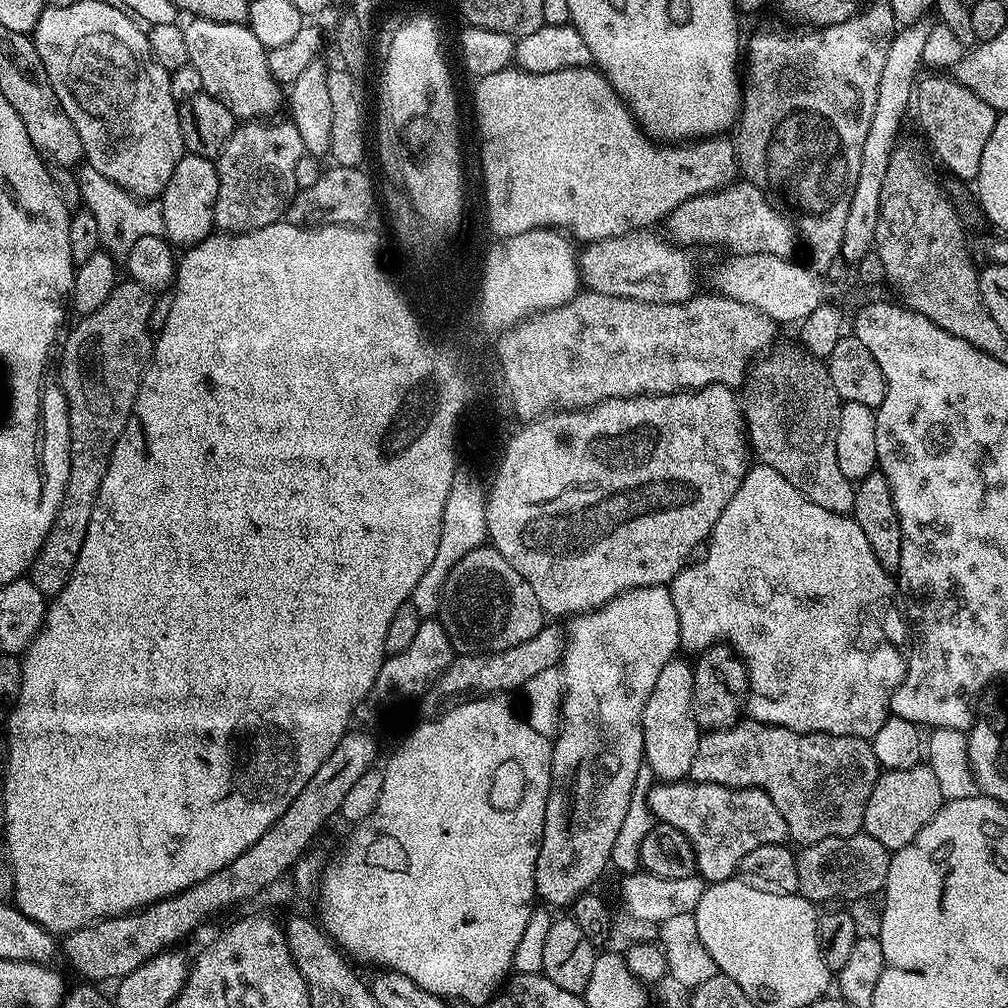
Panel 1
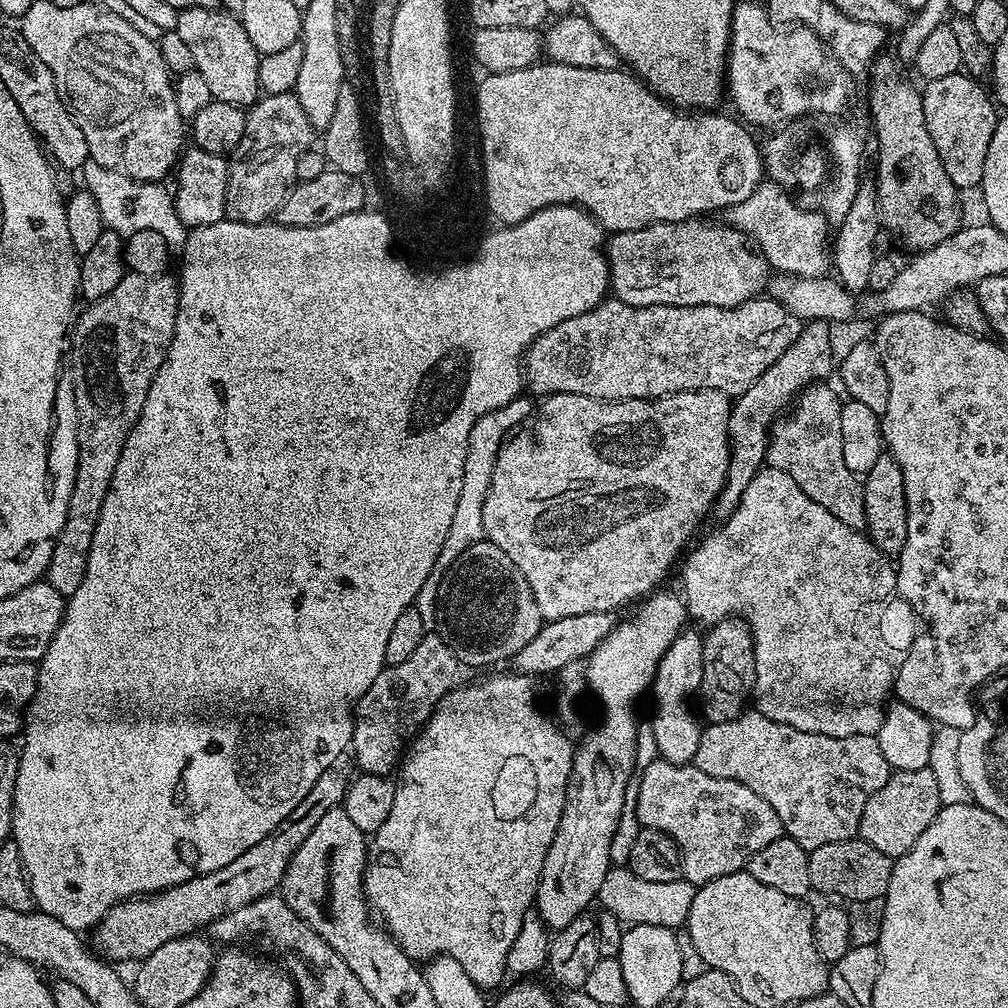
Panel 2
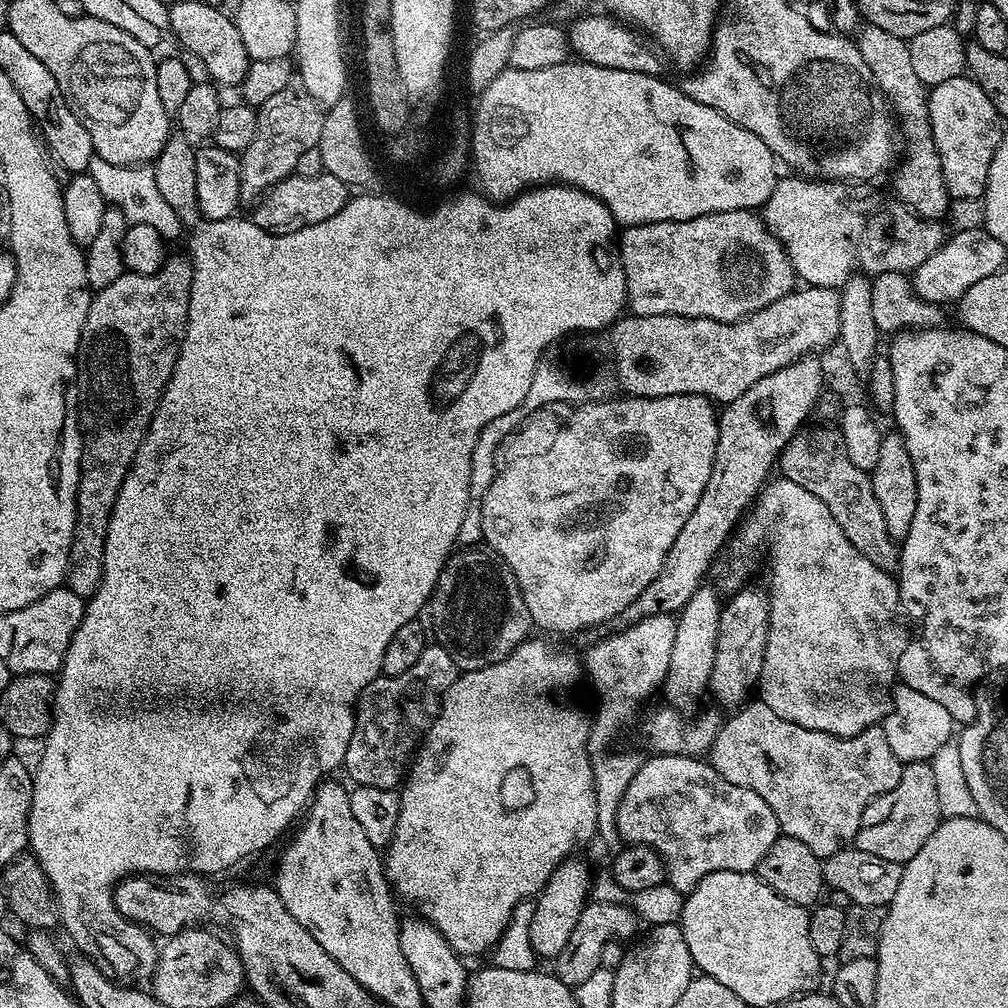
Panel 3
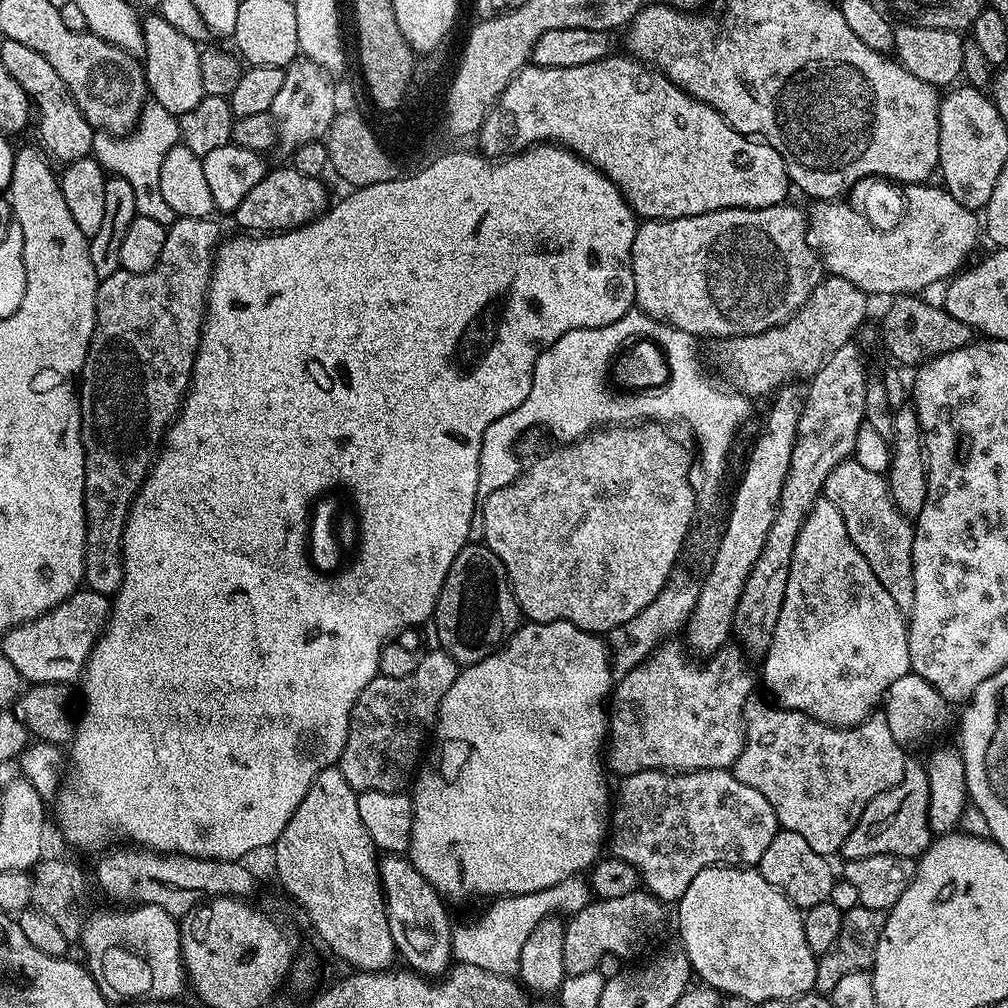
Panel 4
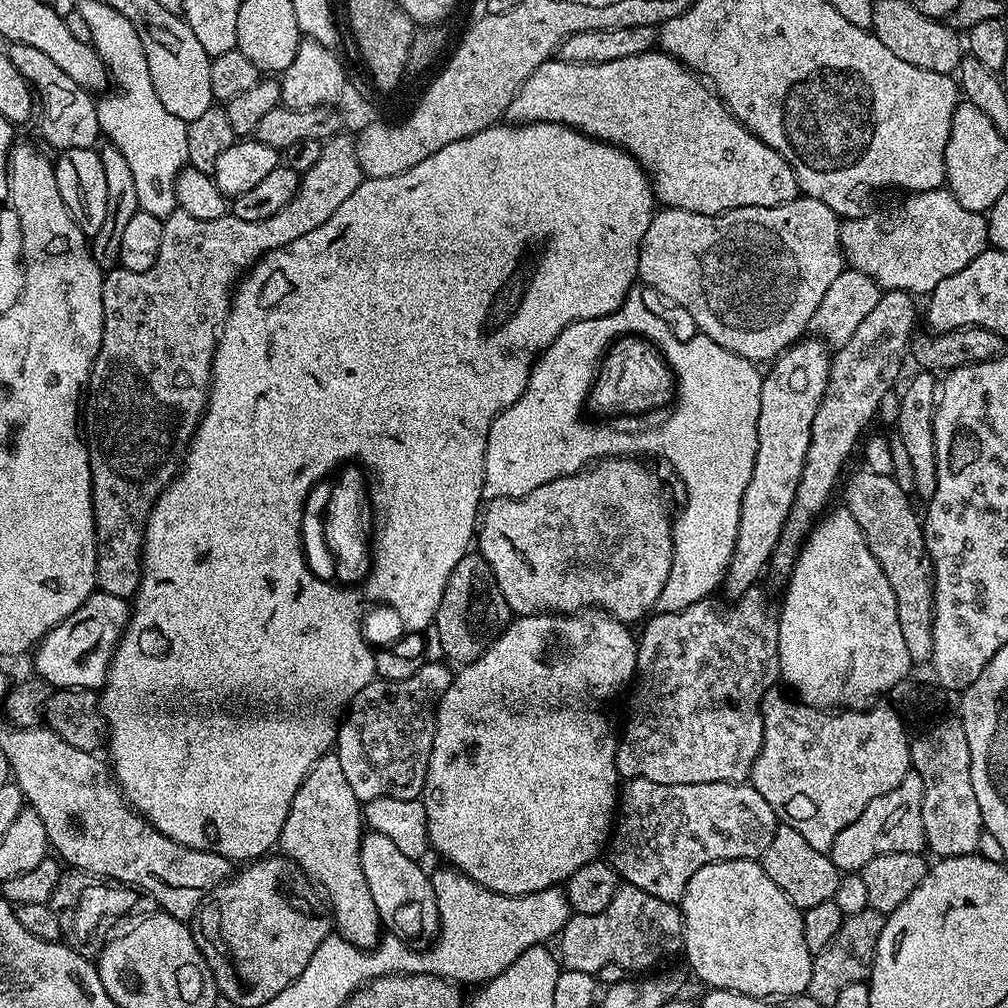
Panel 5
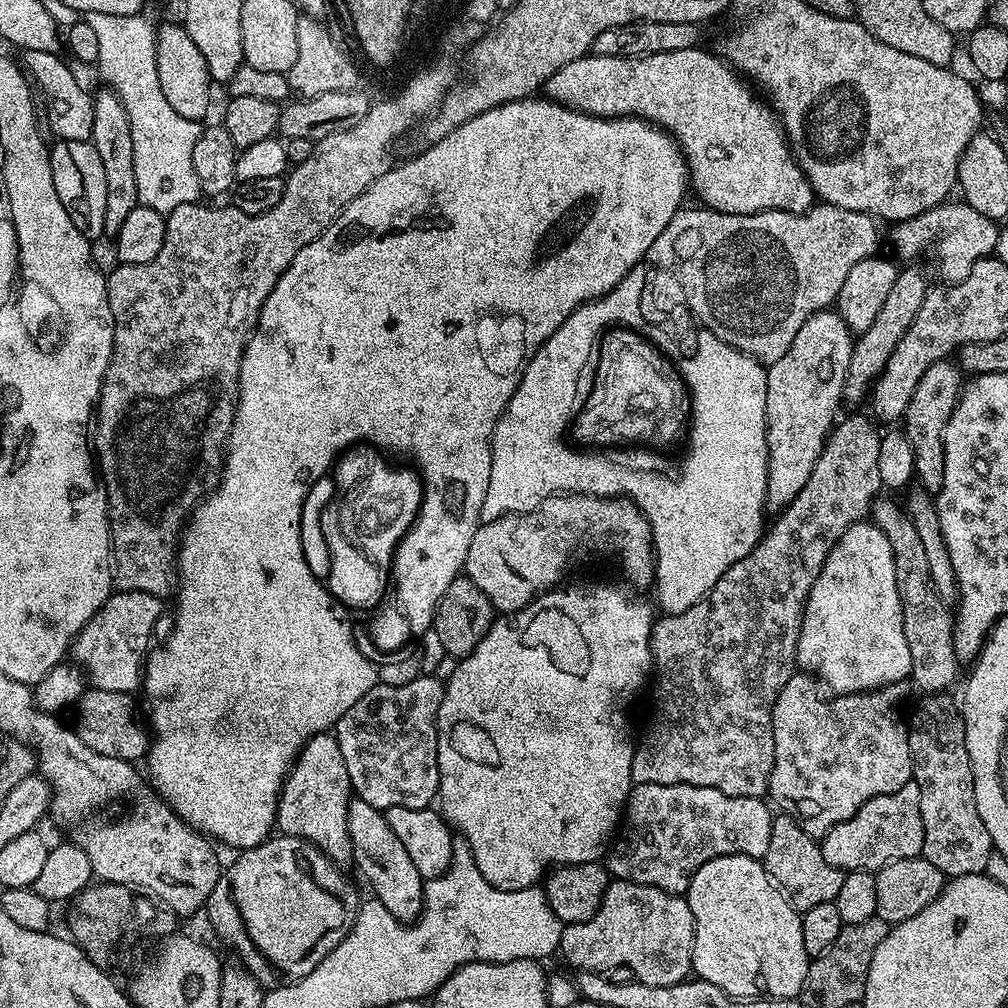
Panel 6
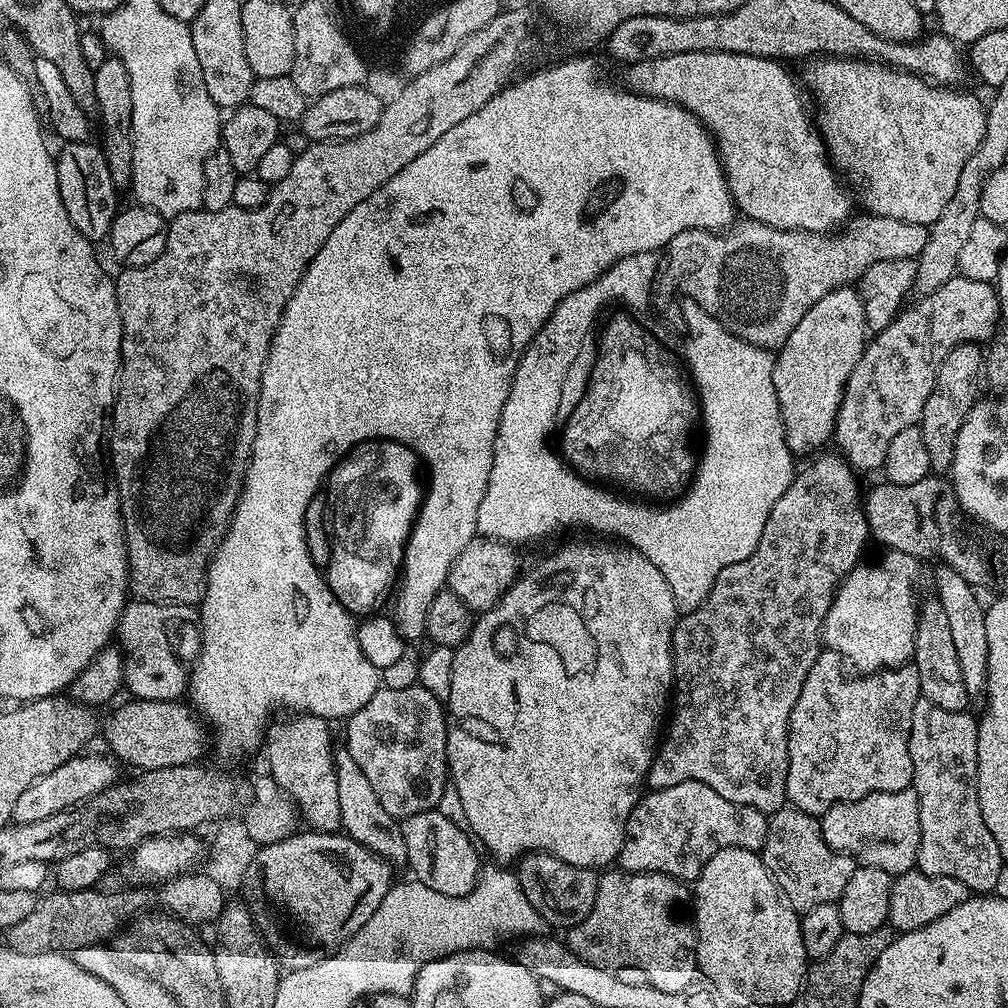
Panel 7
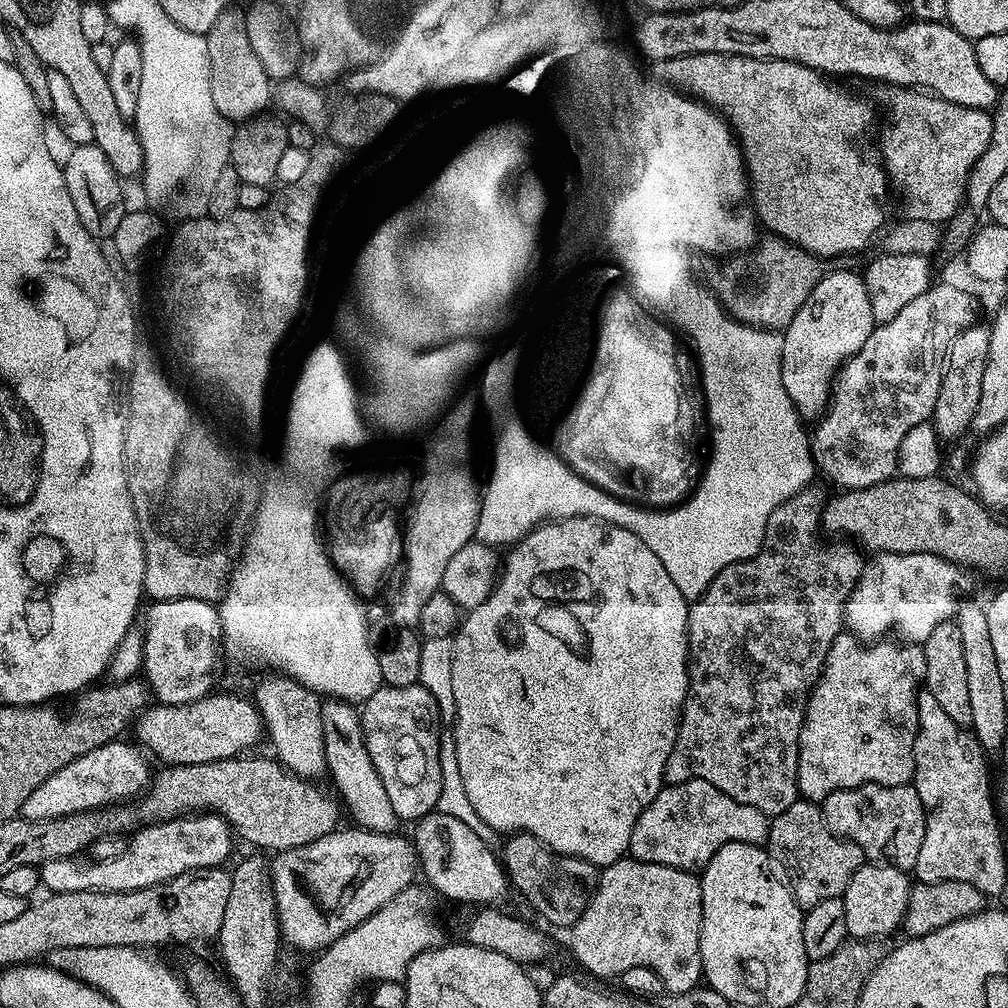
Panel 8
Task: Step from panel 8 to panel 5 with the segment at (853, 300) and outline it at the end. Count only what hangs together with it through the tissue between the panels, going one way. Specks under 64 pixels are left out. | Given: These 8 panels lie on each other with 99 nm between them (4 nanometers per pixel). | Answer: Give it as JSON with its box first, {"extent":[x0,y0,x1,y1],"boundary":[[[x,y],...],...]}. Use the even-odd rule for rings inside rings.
{"extent":[722,338,832,598],"boundary":[[[804,338],[776,357],[769,372],[763,373],[760,381],[760,413],[758,414],[758,450],[754,458],[754,474],[746,484],[746,494],[742,494],[742,508],[738,514],[738,538],[734,542],[734,554],[724,572],[722,592],[731,598],[739,598],[753,591],[756,579],[768,568],[778,534],[794,504],[794,494],[802,478],[802,466],[806,466],[806,450],[810,450],[810,426],[814,426],[814,414],[824,397],[826,382],[830,374],[832,356],[829,349],[819,339]]]}

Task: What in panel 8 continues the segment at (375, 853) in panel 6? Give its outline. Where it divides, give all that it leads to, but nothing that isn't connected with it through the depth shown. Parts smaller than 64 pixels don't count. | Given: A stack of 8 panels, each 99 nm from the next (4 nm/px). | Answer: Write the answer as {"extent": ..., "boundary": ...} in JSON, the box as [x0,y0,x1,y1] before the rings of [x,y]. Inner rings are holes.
{"extent":[320,698,398,833],"boundary":[[[328,698],[321,703],[320,713],[324,767],[340,791],[339,799],[342,802],[344,799],[357,825],[374,832],[395,833],[398,821],[394,806],[390,806],[390,797],[386,794],[386,786],[382,786],[382,778],[378,778],[378,770],[374,770],[374,762],[370,762],[357,705],[347,700]]]}

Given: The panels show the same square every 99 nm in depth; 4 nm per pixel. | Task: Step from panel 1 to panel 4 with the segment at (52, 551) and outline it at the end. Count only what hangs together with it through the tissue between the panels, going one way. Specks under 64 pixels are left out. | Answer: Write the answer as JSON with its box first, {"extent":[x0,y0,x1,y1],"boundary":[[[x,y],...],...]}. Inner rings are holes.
{"extent":[78,217,221,598],"boundary":[[[179,217],[173,224],[167,225],[166,246],[162,246],[162,258],[149,272],[137,276],[123,270],[112,276],[105,276],[99,281],[96,290],[96,329],[90,342],[88,357],[84,363],[83,373],[78,381],[78,395],[80,397],[80,441],[84,447],[84,517],[86,518],[86,550],[84,551],[84,584],[87,591],[97,592],[109,598],[115,597],[116,591],[122,586],[124,577],[124,555],[122,554],[122,538],[124,527],[128,521],[128,511],[137,492],[144,484],[149,470],[154,463],[154,454],[159,453],[164,434],[180,411],[184,397],[188,395],[188,385],[192,382],[192,371],[196,355],[200,349],[200,335],[204,329],[204,313],[206,311],[206,297],[208,295],[208,281],[212,279],[212,262],[214,249],[221,243],[220,228],[212,218],[198,219]]]}

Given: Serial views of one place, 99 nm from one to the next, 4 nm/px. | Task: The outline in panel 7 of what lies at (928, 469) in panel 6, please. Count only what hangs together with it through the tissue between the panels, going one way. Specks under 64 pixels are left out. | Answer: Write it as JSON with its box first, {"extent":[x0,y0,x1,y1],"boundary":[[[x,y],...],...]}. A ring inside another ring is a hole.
{"extent":[919,343,986,474],"boundary":[[[979,343],[959,344],[942,362],[934,390],[926,398],[926,406],[920,415],[919,430],[926,442],[926,451],[930,453],[930,466],[936,474],[951,473],[954,462],[954,446],[958,442],[958,430],[966,422],[966,416],[975,406],[982,389],[982,369],[986,359]]]}

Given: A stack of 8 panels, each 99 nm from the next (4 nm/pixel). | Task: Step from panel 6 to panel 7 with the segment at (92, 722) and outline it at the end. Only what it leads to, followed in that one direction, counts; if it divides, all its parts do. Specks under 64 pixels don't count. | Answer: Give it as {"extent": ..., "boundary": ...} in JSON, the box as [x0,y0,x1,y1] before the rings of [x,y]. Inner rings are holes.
{"extent":[102,698,210,772],"boundary":[[[135,698],[129,701],[129,704],[114,709],[112,717],[102,724],[102,740],[104,736],[108,743],[107,751],[121,765],[129,764],[135,770],[149,772],[166,766],[194,764],[201,759],[199,756],[203,754],[207,740],[209,743],[210,732],[205,721],[187,703]]]}

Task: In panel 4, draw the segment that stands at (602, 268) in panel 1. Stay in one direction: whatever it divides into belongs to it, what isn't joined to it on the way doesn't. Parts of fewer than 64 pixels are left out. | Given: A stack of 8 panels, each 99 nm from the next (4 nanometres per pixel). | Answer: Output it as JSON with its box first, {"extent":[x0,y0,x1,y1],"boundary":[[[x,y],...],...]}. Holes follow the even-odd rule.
{"extent":[632,202,826,338],"boundary":[[[792,202],[766,206],[765,208],[723,208],[697,216],[686,218],[674,218],[673,220],[644,220],[634,234],[634,246],[632,247],[632,273],[634,274],[634,290],[636,291],[635,307],[643,315],[652,317],[657,322],[671,324],[673,328],[681,328],[683,332],[697,338],[703,336],[753,336],[762,334],[771,328],[777,328],[779,324],[785,324],[791,316],[795,316],[800,308],[810,298],[812,291],[821,284],[826,269],[820,263],[815,248],[808,240],[808,218],[805,209],[795,208]]]}

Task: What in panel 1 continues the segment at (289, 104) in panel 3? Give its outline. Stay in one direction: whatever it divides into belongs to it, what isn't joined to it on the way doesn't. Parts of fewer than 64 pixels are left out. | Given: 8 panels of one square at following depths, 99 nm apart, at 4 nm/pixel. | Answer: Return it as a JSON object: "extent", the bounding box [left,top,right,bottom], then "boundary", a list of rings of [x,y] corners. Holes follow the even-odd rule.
{"extent":[213,122,306,234],"boundary":[[[244,122],[233,130],[230,138],[222,146],[220,155],[214,163],[218,170],[218,196],[214,202],[213,225],[221,233],[235,234],[253,232],[277,223],[287,213],[288,205],[298,189],[294,182],[294,170],[298,166],[298,158],[306,153],[302,146],[302,134],[291,122]]]}

